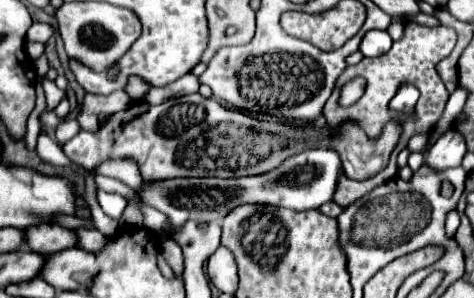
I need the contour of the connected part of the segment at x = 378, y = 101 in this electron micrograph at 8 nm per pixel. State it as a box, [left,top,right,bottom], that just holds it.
[322,21,458,207]

